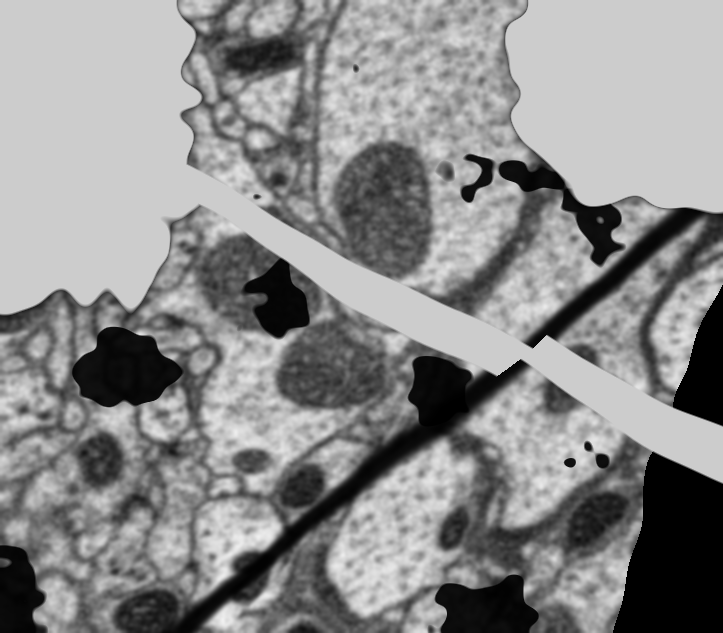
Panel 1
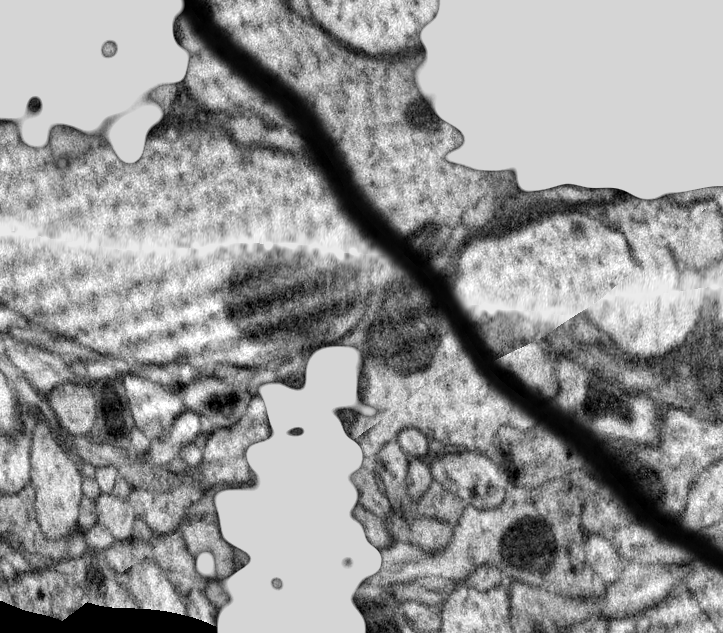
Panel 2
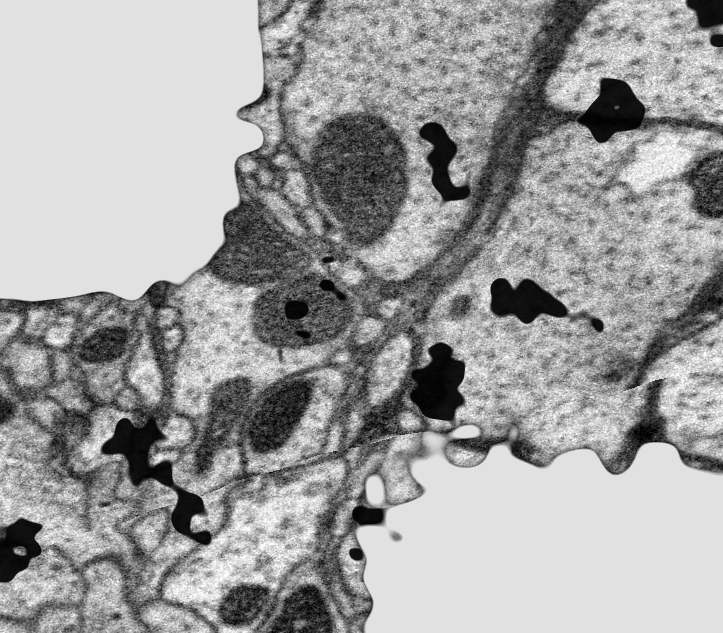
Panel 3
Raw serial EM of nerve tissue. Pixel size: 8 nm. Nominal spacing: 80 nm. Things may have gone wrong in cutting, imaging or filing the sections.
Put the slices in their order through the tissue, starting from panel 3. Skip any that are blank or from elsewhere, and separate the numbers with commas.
3, 1, 2

